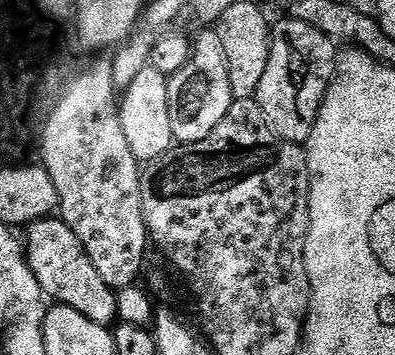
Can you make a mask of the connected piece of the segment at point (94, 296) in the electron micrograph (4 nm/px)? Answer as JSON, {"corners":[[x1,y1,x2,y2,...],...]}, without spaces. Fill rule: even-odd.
{"corners":[[48,216,29,224,26,232,25,255,44,297,55,300,53,302,62,307,77,310,93,324,112,325,118,317,118,295,101,280,72,230,60,218]]}

